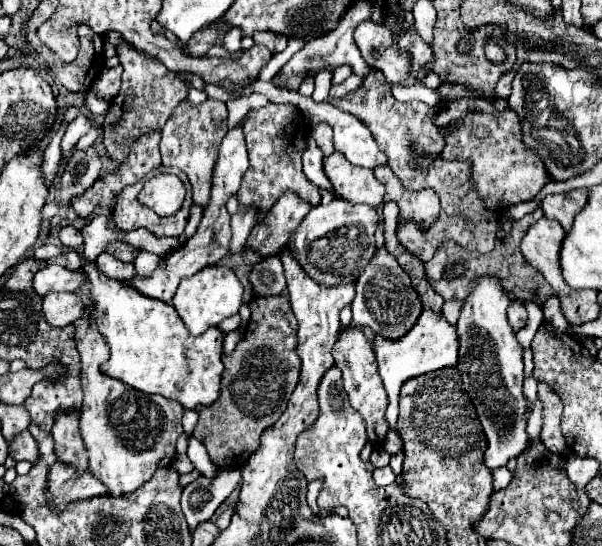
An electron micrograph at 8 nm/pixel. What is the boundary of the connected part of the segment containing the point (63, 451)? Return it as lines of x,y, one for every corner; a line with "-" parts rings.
75,410
75,414
59,414
51,434
55,438
55,454
59,462
75,464
79,472
87,470
87,450
79,434
79,410

